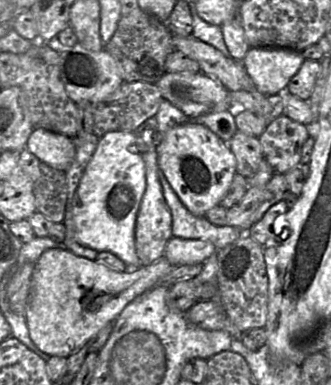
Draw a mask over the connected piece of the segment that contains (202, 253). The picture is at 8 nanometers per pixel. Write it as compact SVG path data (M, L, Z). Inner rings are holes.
M172 237L166 245L164 257L173 266L203 264L216 250L209 241Z

